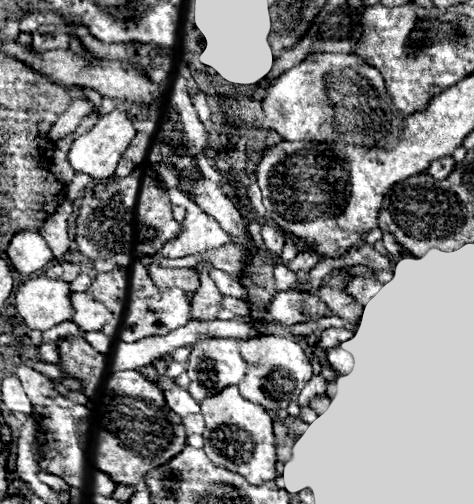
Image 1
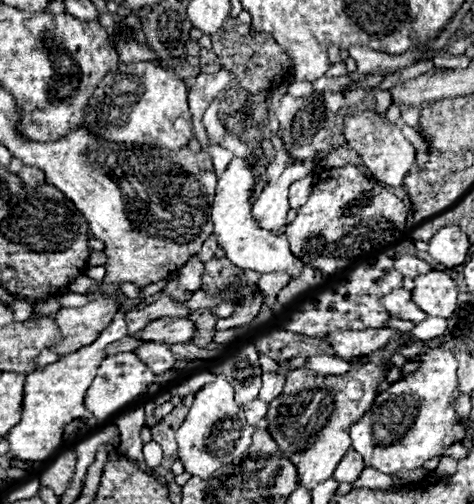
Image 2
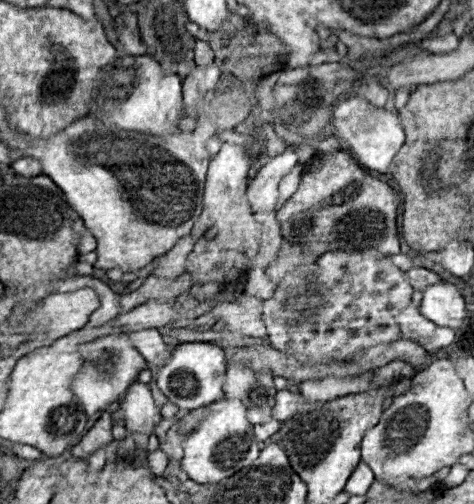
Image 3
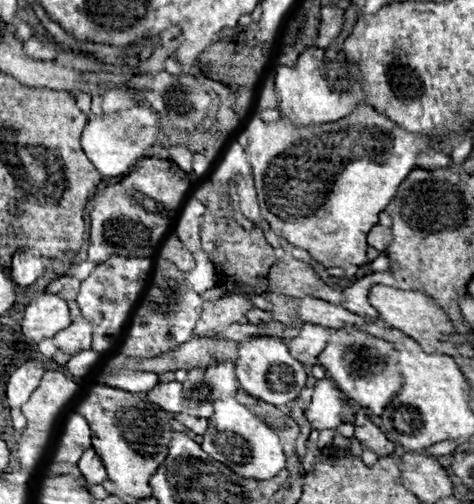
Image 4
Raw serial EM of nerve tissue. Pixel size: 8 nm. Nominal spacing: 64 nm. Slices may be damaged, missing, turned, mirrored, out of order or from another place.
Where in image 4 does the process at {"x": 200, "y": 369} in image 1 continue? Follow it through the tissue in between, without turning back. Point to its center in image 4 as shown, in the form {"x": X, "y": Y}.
{"x": 204, "y": 386}

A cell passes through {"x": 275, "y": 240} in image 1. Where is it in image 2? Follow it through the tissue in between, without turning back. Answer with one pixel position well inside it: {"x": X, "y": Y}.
{"x": 207, "y": 252}

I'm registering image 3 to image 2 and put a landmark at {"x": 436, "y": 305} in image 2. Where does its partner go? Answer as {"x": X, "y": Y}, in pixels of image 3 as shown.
{"x": 443, "y": 315}

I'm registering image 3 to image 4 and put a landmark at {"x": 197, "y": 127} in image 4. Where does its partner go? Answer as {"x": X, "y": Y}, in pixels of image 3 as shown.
{"x": 292, "y": 119}

